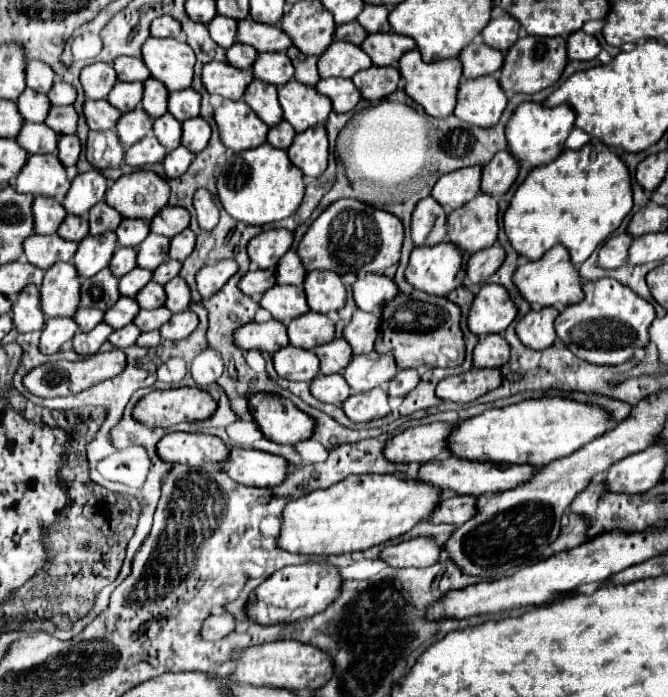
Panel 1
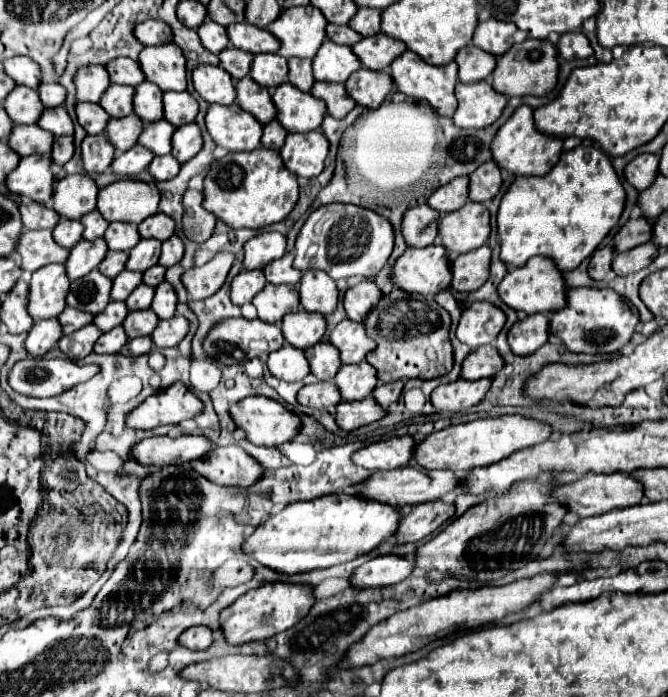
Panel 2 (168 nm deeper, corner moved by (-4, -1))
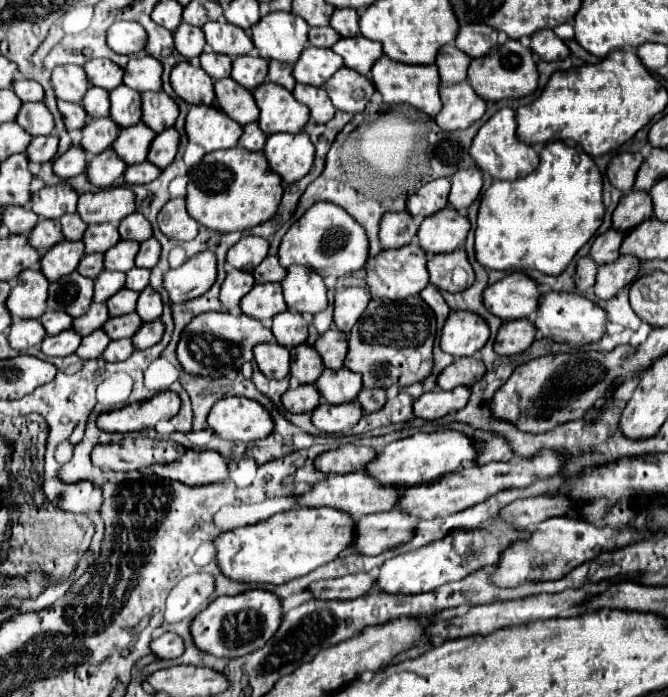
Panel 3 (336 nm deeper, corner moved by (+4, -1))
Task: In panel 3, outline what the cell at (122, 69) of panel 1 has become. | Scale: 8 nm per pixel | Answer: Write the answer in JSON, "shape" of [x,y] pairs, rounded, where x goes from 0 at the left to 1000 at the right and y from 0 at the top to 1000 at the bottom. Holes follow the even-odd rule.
{"shape":[[[162,83],[129,89],[126,103],[129,103],[129,112],[138,123],[156,126],[162,132],[177,126],[183,121],[183,109],[186,109],[186,100]]]}

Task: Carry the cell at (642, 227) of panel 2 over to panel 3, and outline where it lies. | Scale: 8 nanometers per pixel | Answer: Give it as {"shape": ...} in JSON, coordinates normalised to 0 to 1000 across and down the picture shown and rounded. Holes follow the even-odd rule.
{"shape":[[[910,330],[907,336],[895,339],[889,347],[886,347],[886,356],[883,356],[883,370],[901,382],[901,379],[913,379],[925,370],[925,356],[931,350],[931,333],[922,333],[922,330]]]}

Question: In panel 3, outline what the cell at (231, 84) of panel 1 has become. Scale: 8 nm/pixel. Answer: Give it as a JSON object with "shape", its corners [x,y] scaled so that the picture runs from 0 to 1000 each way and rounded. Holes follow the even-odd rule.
{"shape":[[[266,89],[257,98],[254,121],[257,121],[260,132],[281,149],[323,152],[320,118],[299,95],[287,95],[281,89]]]}

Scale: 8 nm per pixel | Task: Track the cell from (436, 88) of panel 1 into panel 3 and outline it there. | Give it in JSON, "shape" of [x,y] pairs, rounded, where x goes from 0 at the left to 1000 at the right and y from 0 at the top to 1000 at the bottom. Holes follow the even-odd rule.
{"shape":[[[572,80],[560,89],[557,95],[557,118],[560,126],[572,135],[578,149],[614,149],[623,158],[641,164],[641,166],[653,166],[662,155],[662,143],[656,138],[656,98],[653,92],[641,92],[641,95],[617,95],[617,92],[602,92],[593,86],[584,86],[581,80]]]}

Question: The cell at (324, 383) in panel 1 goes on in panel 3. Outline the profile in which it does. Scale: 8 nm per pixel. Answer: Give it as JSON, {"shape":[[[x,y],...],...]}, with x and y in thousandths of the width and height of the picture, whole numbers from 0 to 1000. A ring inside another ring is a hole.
{"shape":[[[458,551],[458,554],[446,554],[443,560],[431,560],[422,565],[422,580],[431,591],[467,591],[479,577],[476,560],[470,557],[470,551]]]}

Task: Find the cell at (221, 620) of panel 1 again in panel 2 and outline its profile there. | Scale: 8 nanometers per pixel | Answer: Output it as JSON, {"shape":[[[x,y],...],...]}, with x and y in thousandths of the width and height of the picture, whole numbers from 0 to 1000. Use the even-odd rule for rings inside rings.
{"shape":[[[287,898],[269,912],[269,924],[287,933],[305,933],[320,921],[320,907],[311,898]]]}

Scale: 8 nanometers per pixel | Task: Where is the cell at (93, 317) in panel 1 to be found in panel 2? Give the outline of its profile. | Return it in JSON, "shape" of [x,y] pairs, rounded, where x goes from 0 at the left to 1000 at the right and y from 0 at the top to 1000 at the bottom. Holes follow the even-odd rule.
{"shape":[[[99,442],[90,453],[87,453],[93,471],[96,471],[96,479],[105,479],[105,476],[114,476],[117,471],[126,471],[129,465],[135,465],[141,459],[141,451],[135,448],[123,448],[123,445],[114,445],[114,442]]]}

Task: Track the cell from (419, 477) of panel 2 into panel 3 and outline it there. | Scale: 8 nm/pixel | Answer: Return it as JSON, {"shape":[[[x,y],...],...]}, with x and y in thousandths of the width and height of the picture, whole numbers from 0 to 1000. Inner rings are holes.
{"shape":[[[527,677],[518,683],[488,683],[482,692],[470,694],[464,703],[446,712],[446,726],[461,726],[461,729],[479,729],[479,726],[494,726],[500,732],[518,735],[530,743],[539,743],[545,737],[560,737],[560,735],[581,735],[590,729],[590,717],[599,712],[599,700],[578,700],[566,697],[563,689],[554,689],[545,677]]]}

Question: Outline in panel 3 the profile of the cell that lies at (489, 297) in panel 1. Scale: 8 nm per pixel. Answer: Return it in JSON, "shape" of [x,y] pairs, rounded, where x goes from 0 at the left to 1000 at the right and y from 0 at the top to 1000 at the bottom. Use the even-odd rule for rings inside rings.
{"shape":[[[677,445],[662,471],[659,499],[683,514],[698,514],[710,511],[728,494],[731,482],[734,471],[716,451]]]}

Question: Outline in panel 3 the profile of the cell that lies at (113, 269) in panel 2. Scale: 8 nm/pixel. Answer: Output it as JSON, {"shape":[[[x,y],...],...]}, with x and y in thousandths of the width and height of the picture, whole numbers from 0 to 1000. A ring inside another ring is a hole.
{"shape":[[[132,364],[126,367],[126,373],[117,379],[117,393],[129,396],[129,399],[144,399],[153,387],[153,364]]]}

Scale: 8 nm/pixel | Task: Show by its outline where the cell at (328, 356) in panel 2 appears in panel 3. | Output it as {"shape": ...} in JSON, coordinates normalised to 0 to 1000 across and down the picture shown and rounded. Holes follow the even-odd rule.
{"shape":[[[446,494],[434,502],[434,514],[434,539],[443,542],[449,551],[470,551],[485,531],[485,522],[470,496]]]}

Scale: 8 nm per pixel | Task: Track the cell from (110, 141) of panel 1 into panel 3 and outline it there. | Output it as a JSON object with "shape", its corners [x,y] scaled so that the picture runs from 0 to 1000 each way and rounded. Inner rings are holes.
{"shape":[[[105,209],[102,218],[96,218],[93,224],[87,224],[78,235],[78,247],[93,255],[93,258],[102,258],[108,253],[117,253],[126,247],[129,241],[129,221],[120,209]]]}

